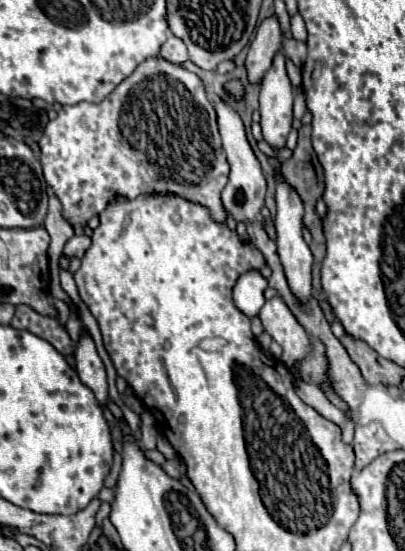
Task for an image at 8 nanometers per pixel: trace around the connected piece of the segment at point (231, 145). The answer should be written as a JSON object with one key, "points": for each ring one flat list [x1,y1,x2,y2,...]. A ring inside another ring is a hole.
{"points":[[220,97,212,99,214,107,216,107,216,117,218,117,218,131,222,137,222,147,226,151,228,157,228,165,230,165,230,175,228,175,228,183,222,191,222,205,226,207,226,211,230,211,234,215,236,221,252,221,260,215,260,209,264,207,264,195,266,195,266,179,262,175,260,163,246,139,246,129,244,123,238,115,238,111]]}

